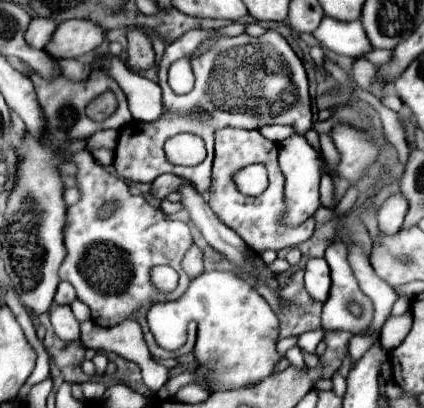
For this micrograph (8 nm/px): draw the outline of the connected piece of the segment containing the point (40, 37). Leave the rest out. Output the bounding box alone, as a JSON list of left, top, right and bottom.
[25,18,57,50]

